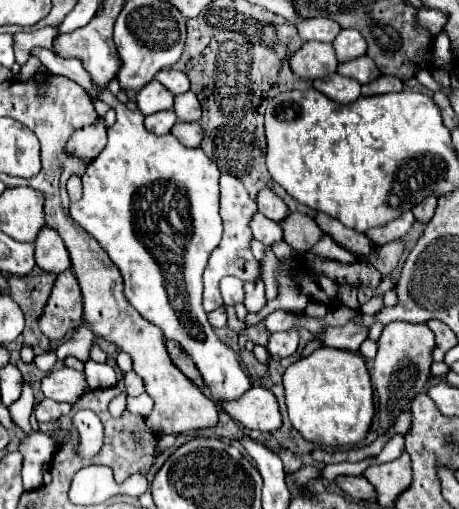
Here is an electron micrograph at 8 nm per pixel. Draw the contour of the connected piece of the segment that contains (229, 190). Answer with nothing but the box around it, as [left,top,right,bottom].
[203,175,259,313]

